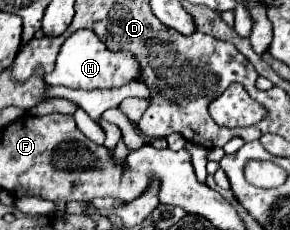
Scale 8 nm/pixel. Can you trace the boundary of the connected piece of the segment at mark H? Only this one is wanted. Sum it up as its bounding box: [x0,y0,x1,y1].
[44,29,140,89]

